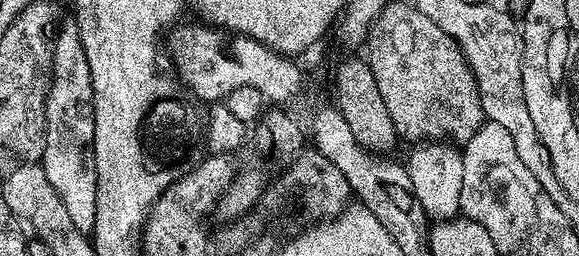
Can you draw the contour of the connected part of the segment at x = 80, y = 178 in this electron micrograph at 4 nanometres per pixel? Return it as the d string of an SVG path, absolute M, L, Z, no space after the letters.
M67 21L61 24L50 48L48 64L48 86L46 89L46 136L44 153L40 160L44 173L52 189L64 201L72 225L87 237L93 236L96 225L96 169L94 168L94 94L92 93L92 73L88 69L88 57L84 57L84 45L80 41L78 24Z

